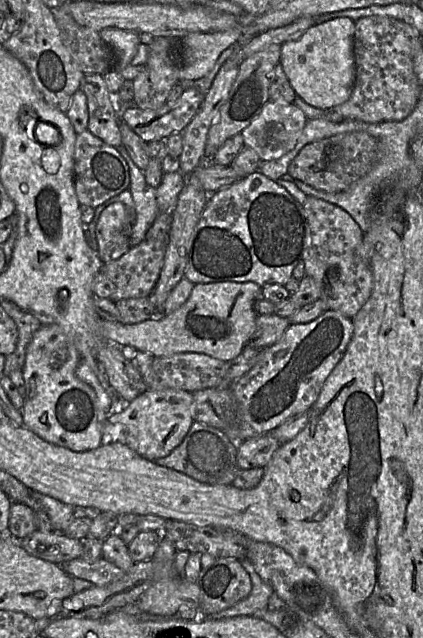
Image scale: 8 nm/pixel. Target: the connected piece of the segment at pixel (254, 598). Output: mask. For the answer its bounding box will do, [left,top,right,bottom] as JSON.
[199,559,274,620]

